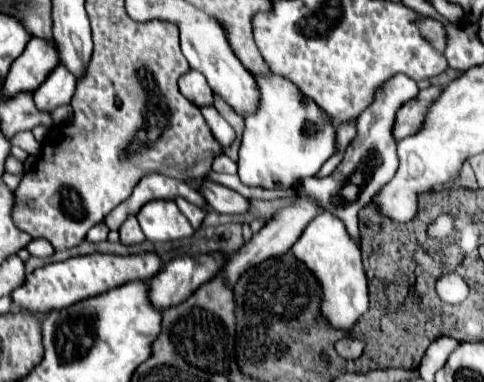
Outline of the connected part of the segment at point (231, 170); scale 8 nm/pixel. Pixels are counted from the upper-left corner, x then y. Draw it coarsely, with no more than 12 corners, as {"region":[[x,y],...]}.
{"region":[[219,155],[213,161],[215,173],[237,175],[237,163],[227,155]]}

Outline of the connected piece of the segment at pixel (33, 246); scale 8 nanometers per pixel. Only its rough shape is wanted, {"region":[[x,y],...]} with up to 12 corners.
{"region":[[33,239],[27,251],[35,257],[49,257],[55,249],[45,239]]}

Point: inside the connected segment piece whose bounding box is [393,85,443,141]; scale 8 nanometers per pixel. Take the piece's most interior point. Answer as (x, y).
(410, 119)

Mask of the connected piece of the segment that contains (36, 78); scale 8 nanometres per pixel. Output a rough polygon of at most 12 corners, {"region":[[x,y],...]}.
{"region":[[33,37],[11,65],[3,97],[35,91],[59,65],[57,45]]}

